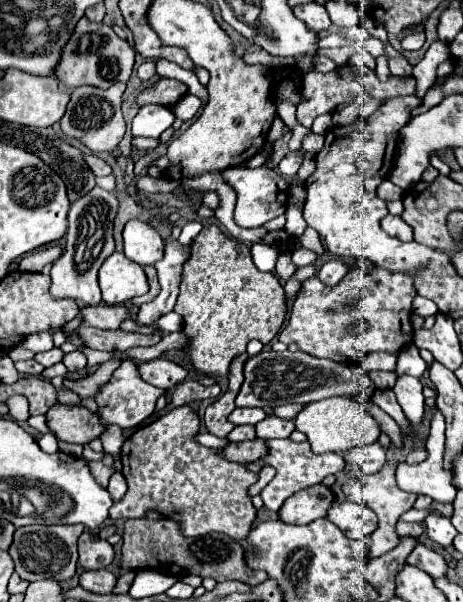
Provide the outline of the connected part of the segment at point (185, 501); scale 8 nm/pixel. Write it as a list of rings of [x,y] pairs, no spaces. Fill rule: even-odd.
[[[189,405],[175,407],[169,413],[165,413],[163,417],[159,417],[157,421],[153,421],[151,425],[139,427],[121,447],[121,455],[119,455],[121,463],[123,463],[121,471],[129,483],[129,489],[127,489],[125,497],[109,509],[109,517],[111,517],[111,521],[141,519],[145,515],[145,511],[155,509],[161,515],[165,515],[167,519],[179,521],[183,533],[187,537],[221,531],[221,533],[231,535],[233,539],[237,539],[247,549],[245,537],[251,529],[255,515],[257,515],[257,511],[251,505],[251,499],[247,497],[247,487],[251,487],[251,483],[257,481],[257,473],[247,471],[245,465],[231,463],[231,461],[223,459],[219,453],[215,453],[213,449],[207,449],[207,447],[195,443],[193,435],[197,431],[199,431],[199,417]]]

